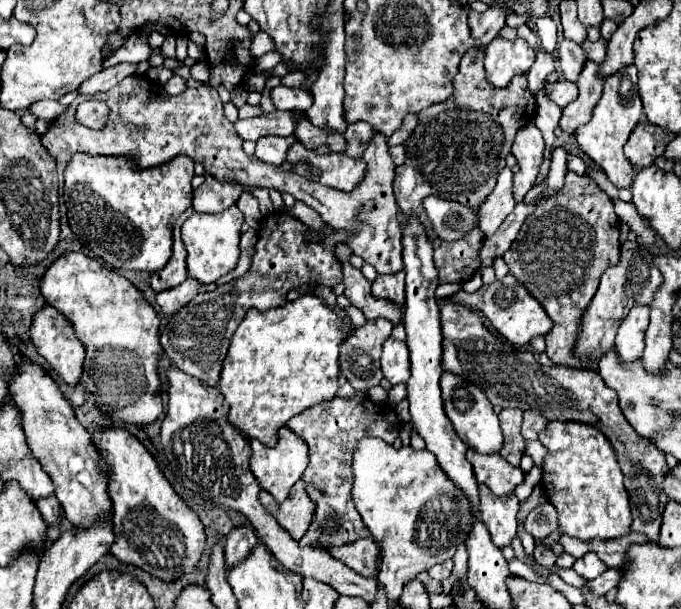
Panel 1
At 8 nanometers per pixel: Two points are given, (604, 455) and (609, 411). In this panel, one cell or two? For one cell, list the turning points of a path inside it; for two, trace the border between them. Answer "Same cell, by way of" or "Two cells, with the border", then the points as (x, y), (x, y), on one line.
Two cells, with the border (548, 422), (576, 421), (580, 424), (595, 426), (610, 441), (616, 453), (618, 464), (623, 472), (624, 486), (629, 494), (633, 516), (633, 530)

